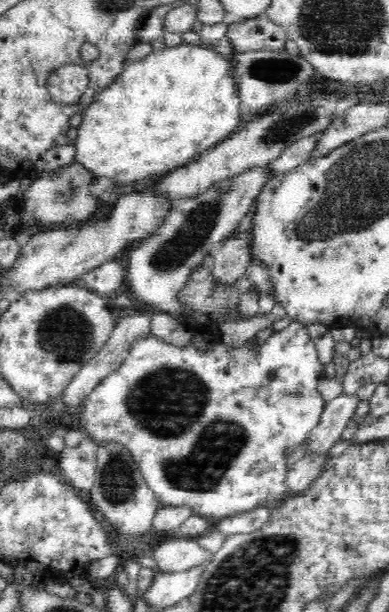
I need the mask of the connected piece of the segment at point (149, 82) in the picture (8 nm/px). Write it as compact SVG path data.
M184 43L175 47L155 47L153 53L144 57L138 63L128 65L125 70L115 77L110 82L108 87L100 91L92 100L92 103L82 111L82 123L72 130L76 136L73 142L73 156L74 162L86 170L92 178L110 179L114 185L118 185L117 191L126 190L134 181L146 179L146 177L155 177L168 171L168 173L180 168L186 163L190 163L195 155L201 151L214 147L214 144L226 139L232 132L240 128L242 117L242 104L238 100L238 86L235 84L235 79L232 76L232 59L231 56L223 56L215 51L215 46L190 46Z

